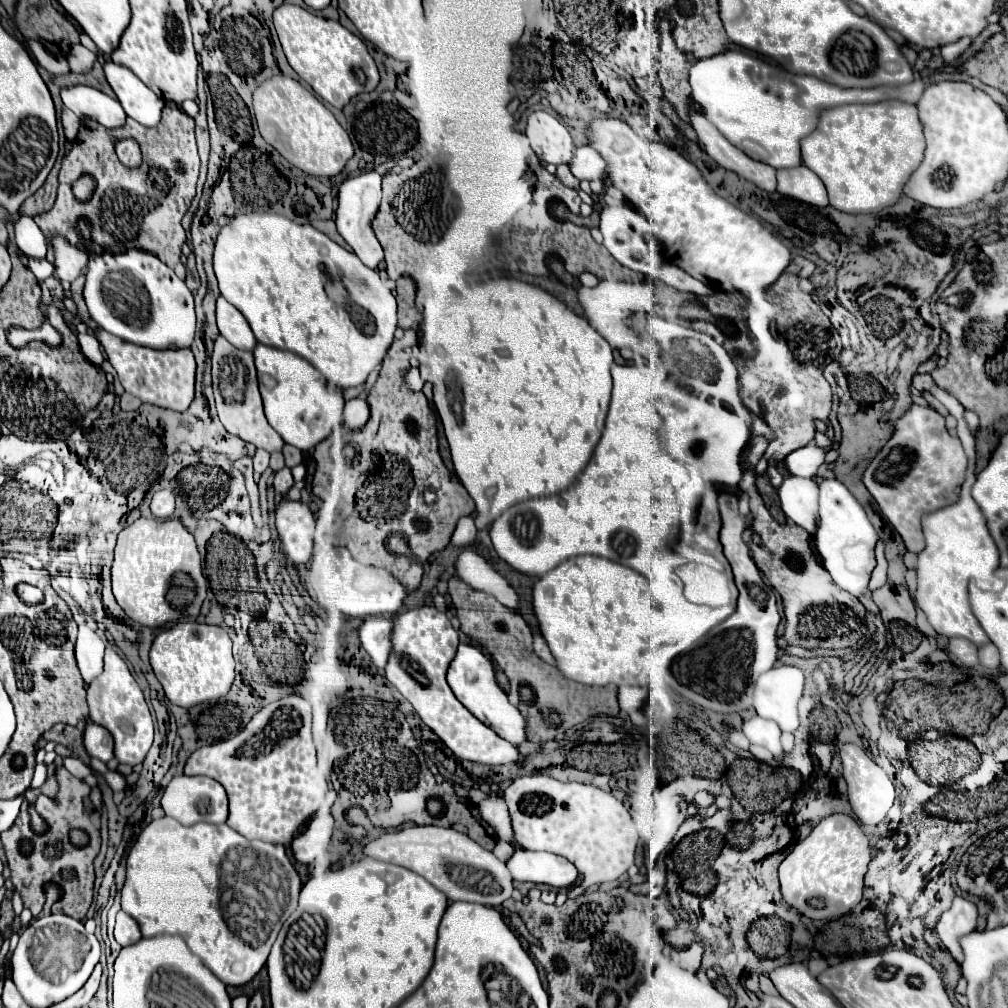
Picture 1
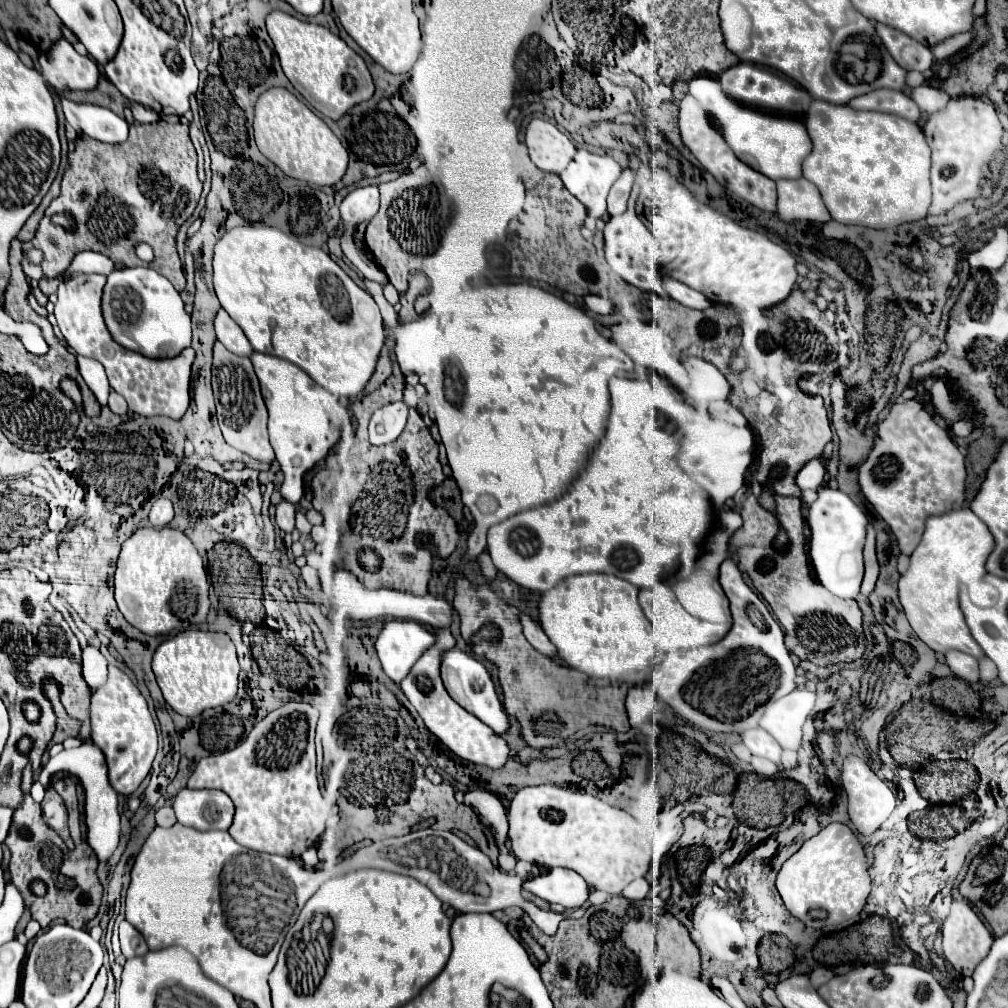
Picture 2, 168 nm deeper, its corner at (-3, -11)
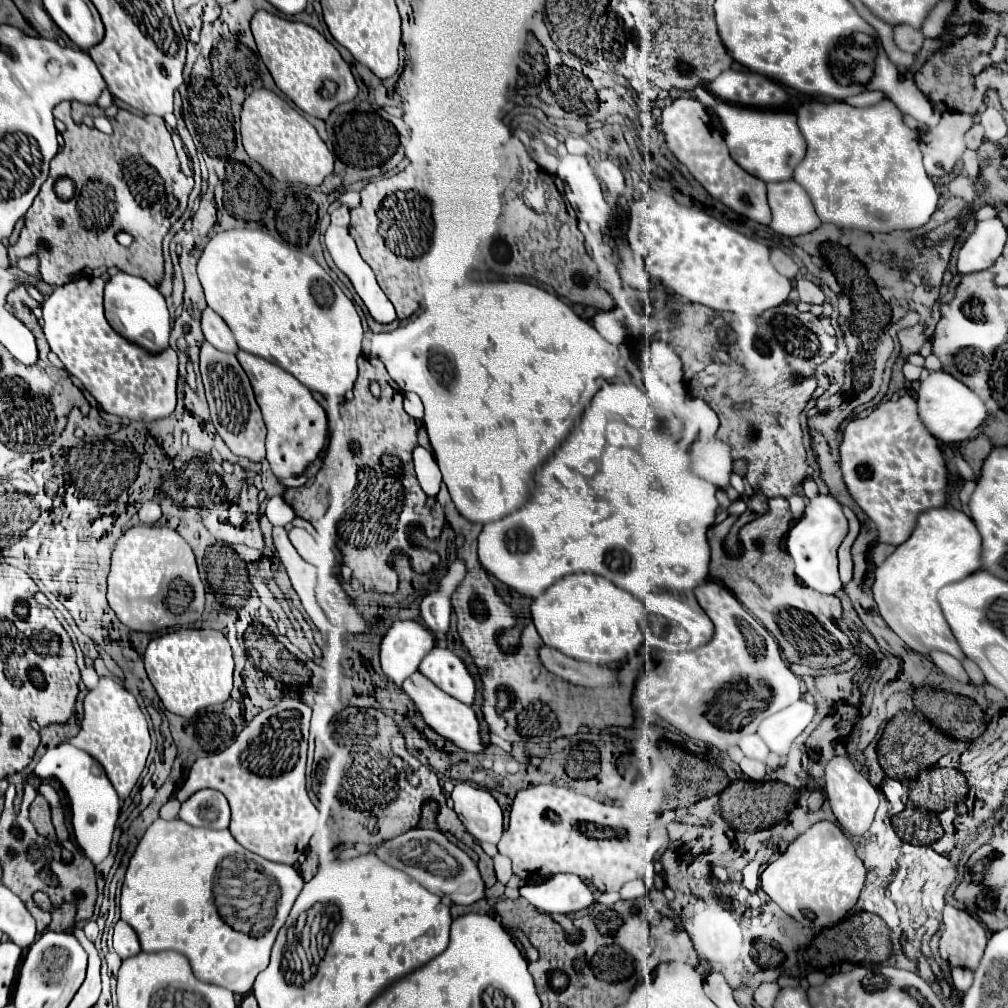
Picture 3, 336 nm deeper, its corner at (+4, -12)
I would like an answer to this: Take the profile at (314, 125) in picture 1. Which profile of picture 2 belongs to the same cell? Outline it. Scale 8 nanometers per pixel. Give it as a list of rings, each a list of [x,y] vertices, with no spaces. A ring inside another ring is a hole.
[[[270,88],[260,94],[254,116],[254,138],[260,152],[290,178],[318,186],[334,186],[346,172],[348,150],[324,120],[284,88]]]

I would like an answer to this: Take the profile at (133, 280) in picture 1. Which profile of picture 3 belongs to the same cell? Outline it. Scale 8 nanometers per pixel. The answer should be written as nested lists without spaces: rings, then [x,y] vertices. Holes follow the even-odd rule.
[[[119,271],[105,285],[105,317],[109,325],[127,341],[141,345],[149,353],[161,353],[169,347],[171,317],[161,291],[143,277]]]

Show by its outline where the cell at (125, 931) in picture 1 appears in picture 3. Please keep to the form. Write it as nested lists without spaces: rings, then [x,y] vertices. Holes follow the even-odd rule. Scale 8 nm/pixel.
[[[117,921],[117,923],[115,923],[113,947],[115,947],[115,951],[117,951],[117,955],[119,955],[121,959],[133,957],[133,955],[137,955],[137,953],[141,951],[137,933],[135,933],[125,921]]]

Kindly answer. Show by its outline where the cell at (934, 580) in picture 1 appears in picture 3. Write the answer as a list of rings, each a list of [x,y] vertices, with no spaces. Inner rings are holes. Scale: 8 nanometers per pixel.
[[[941,507],[941,509],[929,509],[919,515],[917,527],[913,535],[891,553],[883,565],[875,569],[875,583],[873,583],[873,595],[879,605],[881,617],[887,621],[887,625],[917,653],[929,655],[931,651],[945,651],[957,659],[965,659],[965,653],[961,651],[955,635],[949,629],[949,623],[943,617],[941,605],[937,603],[937,591],[947,585],[961,581],[975,573],[981,567],[981,535],[977,533],[977,527],[973,521],[959,509],[953,507]]]

